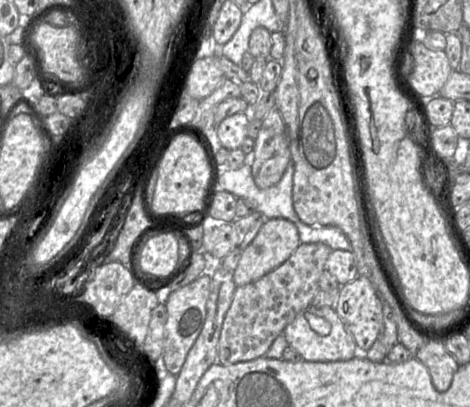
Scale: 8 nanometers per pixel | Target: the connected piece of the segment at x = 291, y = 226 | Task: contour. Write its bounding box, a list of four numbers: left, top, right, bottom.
[233,219,301,287]

